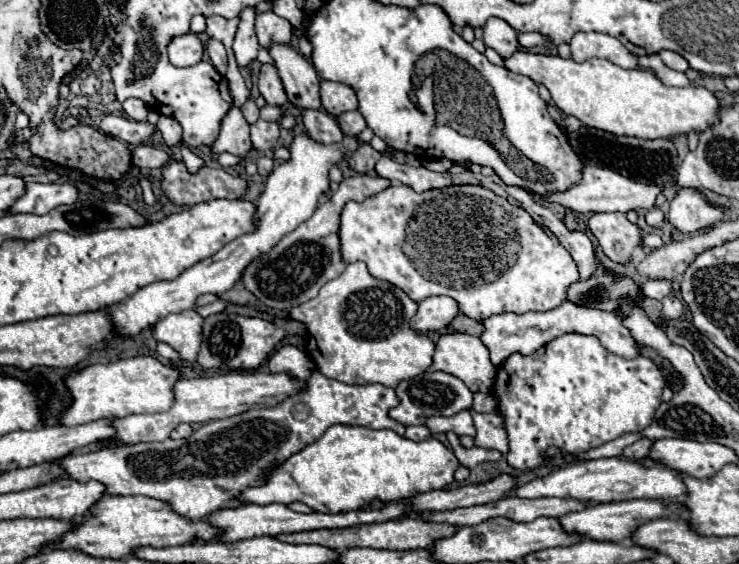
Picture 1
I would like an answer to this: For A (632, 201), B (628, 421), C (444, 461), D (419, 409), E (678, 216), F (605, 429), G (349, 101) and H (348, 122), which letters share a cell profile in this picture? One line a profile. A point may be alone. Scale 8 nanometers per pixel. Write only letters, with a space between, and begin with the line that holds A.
A
B F
C
D
E
G
H

